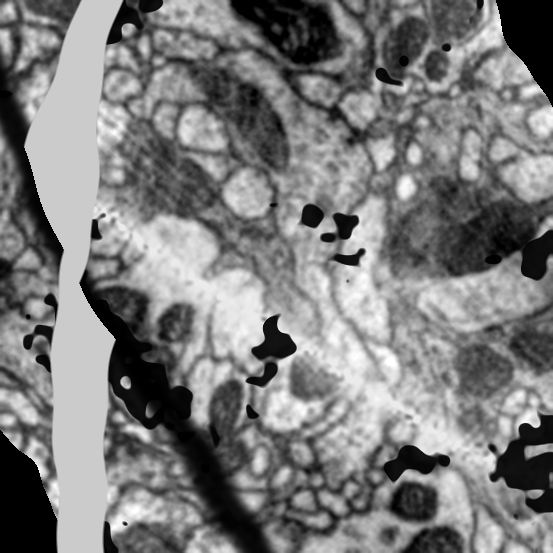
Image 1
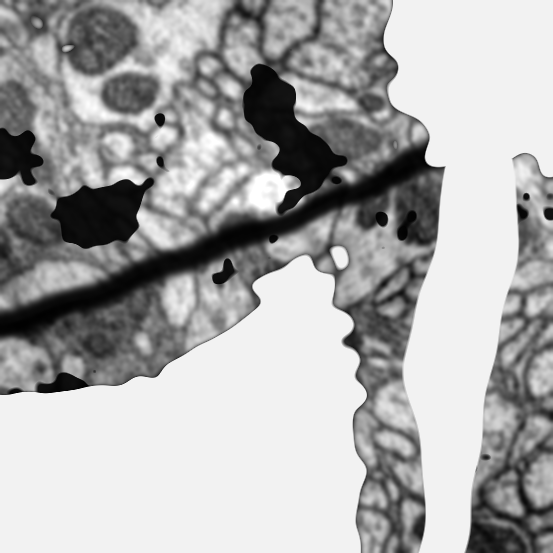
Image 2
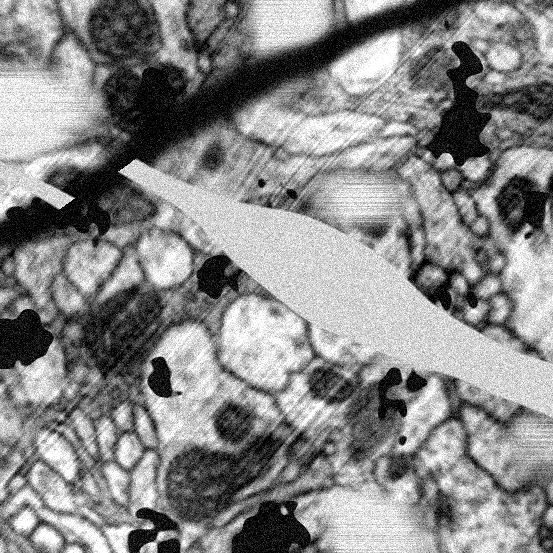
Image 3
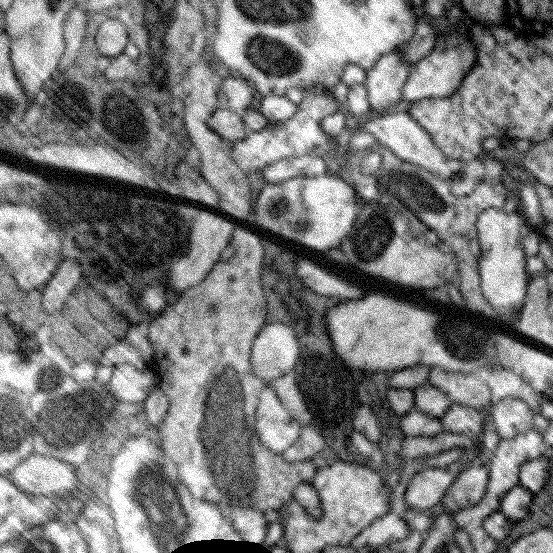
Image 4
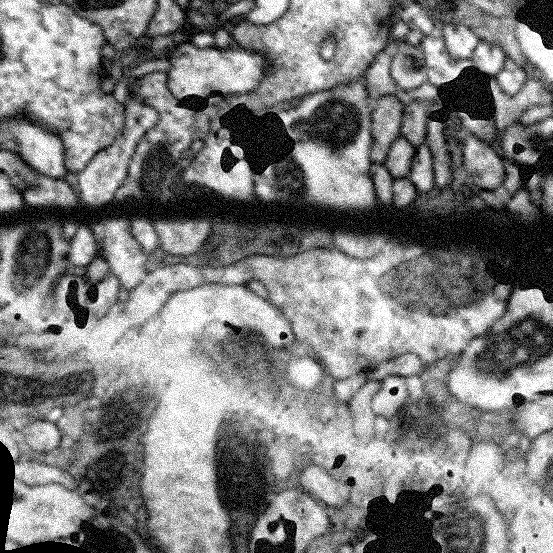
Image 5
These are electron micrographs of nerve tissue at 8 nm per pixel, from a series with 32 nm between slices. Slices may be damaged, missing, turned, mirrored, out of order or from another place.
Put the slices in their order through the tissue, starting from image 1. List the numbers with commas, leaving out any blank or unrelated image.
1, 3, 2, 4, 5

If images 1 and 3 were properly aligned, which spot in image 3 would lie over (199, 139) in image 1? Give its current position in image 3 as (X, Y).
(95, 270)

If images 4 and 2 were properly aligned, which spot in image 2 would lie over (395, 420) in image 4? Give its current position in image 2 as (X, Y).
(398, 323)

